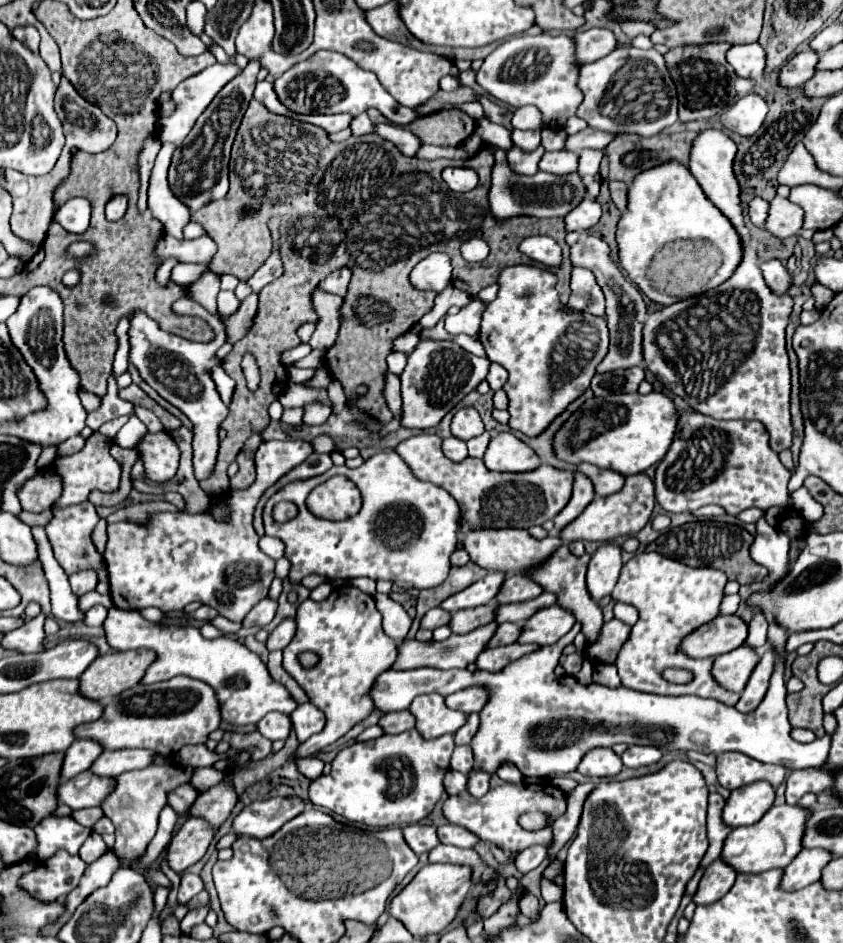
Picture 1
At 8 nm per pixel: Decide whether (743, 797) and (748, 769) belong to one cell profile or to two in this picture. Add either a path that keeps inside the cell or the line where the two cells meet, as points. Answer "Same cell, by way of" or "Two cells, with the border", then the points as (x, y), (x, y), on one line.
Two cells, with the border (732, 791), (747, 786), (748, 784), (759, 782), (760, 780), (766, 780), (766, 782), (772, 784), (772, 786), (774, 786), (774, 788), (776, 789)

